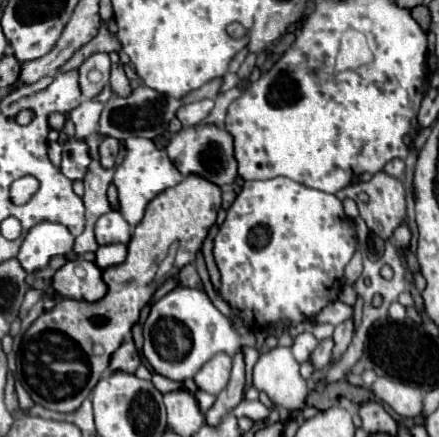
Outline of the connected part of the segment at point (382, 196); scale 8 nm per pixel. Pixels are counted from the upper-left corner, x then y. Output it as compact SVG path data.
M379 171L369 181L349 185L347 189L339 191L337 197L357 199L357 193L365 191L369 195L369 203L359 205L361 217L367 221L371 231L375 231L381 239L389 239L393 231L405 219L405 187L399 179Z

